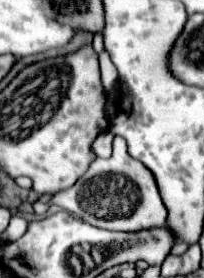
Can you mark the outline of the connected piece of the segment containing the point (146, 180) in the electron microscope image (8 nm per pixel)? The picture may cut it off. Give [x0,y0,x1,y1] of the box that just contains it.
[51,136,167,232]

